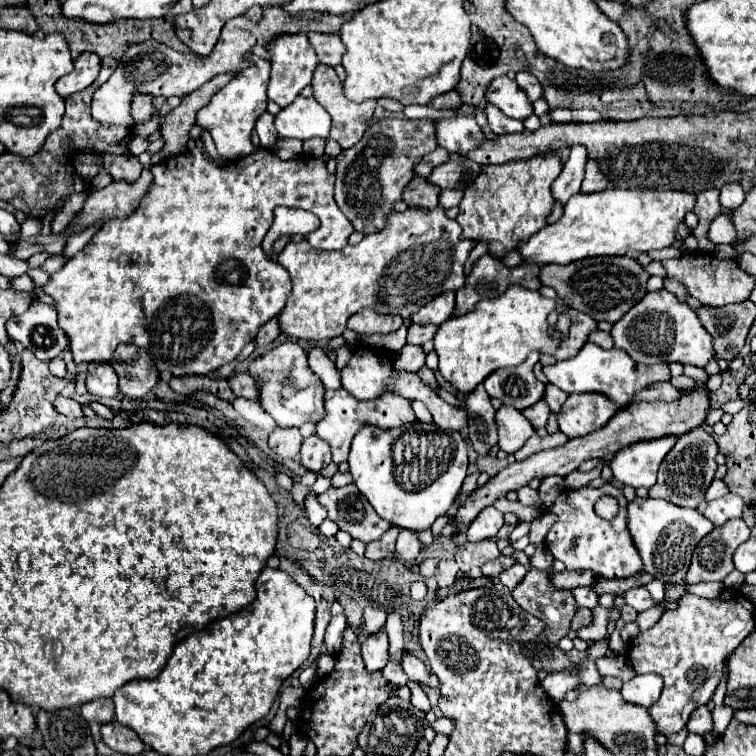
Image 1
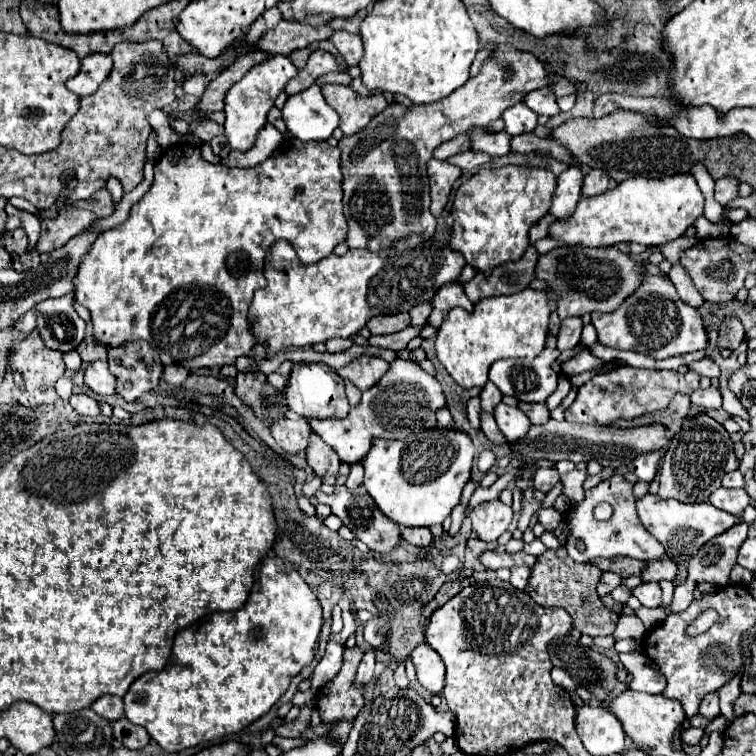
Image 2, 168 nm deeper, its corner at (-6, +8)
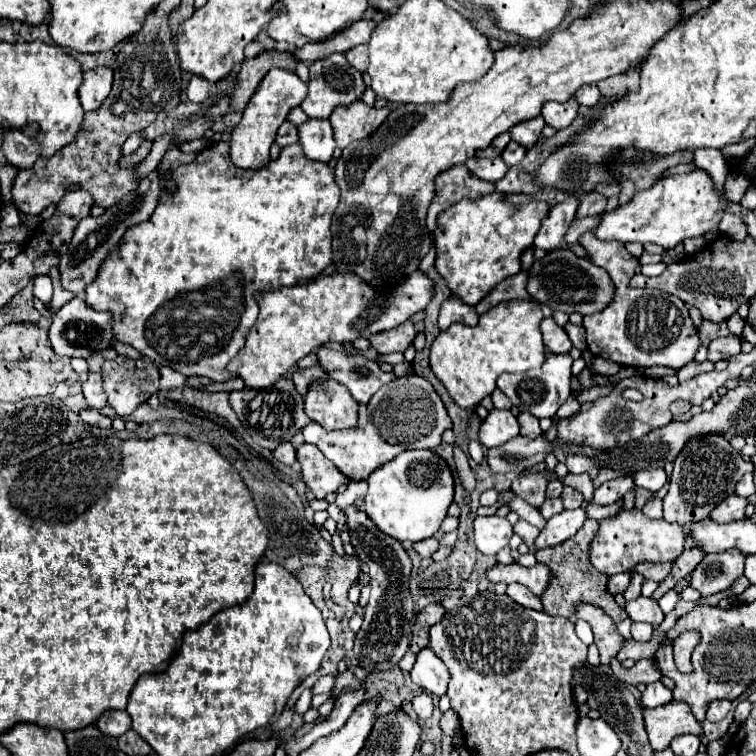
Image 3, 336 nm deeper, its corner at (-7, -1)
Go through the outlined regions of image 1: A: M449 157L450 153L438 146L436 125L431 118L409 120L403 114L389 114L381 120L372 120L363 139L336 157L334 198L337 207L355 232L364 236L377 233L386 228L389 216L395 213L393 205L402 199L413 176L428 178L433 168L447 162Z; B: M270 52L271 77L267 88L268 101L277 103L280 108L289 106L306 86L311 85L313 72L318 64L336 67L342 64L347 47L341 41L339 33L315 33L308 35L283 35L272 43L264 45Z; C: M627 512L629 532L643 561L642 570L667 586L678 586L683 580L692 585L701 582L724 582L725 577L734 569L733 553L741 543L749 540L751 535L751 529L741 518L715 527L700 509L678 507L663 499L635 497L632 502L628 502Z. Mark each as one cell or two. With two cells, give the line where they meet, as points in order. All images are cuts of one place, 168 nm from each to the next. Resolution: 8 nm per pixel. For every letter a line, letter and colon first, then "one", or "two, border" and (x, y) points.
A: two, border (438, 147), (426, 154), (415, 165), (414, 170), (416, 174)
B: two, border (308, 35), (308, 42), (315, 51), (319, 62)
C: two, border (716, 527), (692, 551), (684, 579)

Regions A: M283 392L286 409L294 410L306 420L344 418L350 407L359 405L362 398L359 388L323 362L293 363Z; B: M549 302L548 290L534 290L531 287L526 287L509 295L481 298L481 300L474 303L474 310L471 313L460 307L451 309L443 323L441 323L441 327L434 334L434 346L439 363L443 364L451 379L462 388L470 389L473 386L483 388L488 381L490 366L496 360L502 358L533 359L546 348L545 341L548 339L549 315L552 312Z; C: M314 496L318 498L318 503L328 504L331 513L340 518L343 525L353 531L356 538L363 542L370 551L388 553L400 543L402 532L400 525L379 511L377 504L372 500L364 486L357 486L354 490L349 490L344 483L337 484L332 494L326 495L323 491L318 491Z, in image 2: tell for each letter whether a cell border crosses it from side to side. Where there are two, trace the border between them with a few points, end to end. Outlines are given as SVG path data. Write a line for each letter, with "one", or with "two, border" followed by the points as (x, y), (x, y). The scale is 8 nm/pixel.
A: two, border (344, 379), (345, 395), (350, 406)
B: one
C: one

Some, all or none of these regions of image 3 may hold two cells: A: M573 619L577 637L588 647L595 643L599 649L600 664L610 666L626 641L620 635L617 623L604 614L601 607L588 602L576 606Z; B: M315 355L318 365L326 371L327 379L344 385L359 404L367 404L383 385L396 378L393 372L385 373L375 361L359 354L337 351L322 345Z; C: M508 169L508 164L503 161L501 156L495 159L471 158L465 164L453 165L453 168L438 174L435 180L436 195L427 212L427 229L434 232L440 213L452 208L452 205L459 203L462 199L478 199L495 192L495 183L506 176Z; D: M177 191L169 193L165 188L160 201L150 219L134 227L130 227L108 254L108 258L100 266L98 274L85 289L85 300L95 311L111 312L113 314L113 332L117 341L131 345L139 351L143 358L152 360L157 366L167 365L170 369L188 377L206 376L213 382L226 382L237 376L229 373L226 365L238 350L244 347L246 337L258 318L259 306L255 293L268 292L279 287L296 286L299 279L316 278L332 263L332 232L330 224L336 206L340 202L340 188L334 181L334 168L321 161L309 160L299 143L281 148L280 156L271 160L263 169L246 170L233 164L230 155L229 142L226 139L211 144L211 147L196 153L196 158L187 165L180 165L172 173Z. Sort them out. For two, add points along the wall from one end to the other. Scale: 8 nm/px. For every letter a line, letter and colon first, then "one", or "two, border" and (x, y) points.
A: two, border (574, 620), (581, 618), (590, 625), (594, 639), (593, 642)
B: one
C: two, border (465, 163), (477, 177), (494, 183)
D: one

